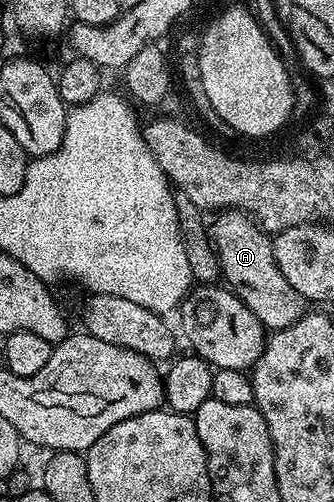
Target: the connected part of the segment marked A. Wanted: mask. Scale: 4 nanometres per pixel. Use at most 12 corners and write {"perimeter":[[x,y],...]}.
{"perimeter":[[240,210],[217,213],[219,273],[265,331],[310,303],[278,272],[272,238]]}

